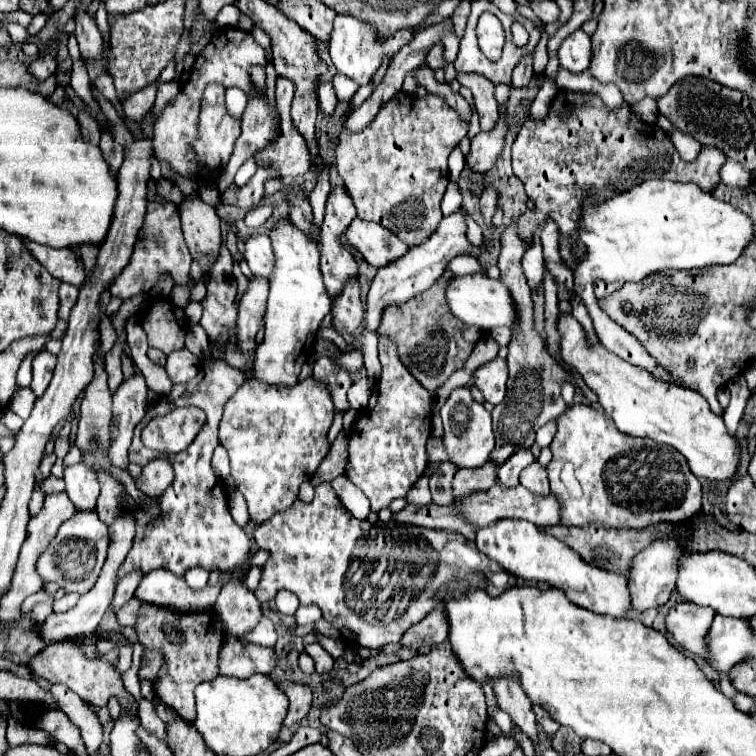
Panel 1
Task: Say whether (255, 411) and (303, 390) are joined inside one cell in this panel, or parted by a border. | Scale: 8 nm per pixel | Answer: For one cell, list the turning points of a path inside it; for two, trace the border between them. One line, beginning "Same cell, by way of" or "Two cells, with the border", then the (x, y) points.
Same cell, by way of (279, 402)

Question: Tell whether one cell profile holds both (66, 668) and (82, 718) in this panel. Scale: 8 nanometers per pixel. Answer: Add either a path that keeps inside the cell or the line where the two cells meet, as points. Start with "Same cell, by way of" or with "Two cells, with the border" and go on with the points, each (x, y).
Two cells, with the border (53, 684), (62, 684), (66, 687), (69, 687), (74, 693), (76, 693), (76, 695), (79, 695), (85, 701)

